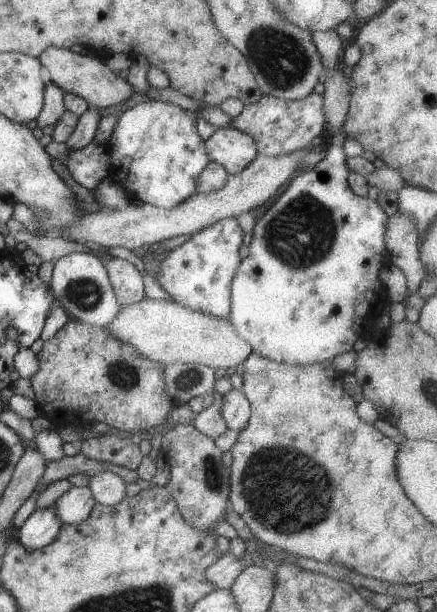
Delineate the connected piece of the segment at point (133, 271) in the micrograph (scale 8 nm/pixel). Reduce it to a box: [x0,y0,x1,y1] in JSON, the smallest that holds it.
[105,258,143,306]

